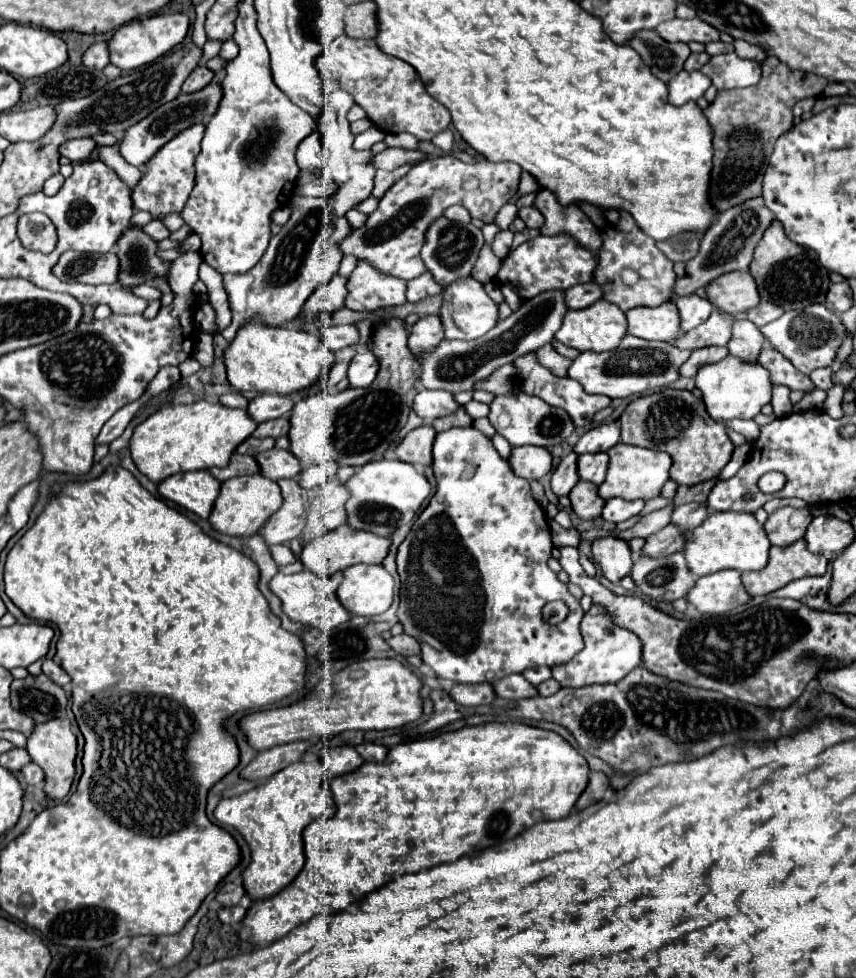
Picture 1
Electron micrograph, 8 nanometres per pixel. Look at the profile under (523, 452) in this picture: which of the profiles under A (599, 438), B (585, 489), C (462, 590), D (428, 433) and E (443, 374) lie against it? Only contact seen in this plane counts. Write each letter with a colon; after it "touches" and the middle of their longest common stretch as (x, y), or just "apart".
A: apart
B: apart
C: touches (515, 473)
D: apart
E: apart

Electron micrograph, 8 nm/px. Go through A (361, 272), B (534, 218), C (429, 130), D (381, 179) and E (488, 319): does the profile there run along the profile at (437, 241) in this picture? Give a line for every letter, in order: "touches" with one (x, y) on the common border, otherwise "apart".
A: apart
B: apart
C: apart
D: apart
E: touches (456, 279)

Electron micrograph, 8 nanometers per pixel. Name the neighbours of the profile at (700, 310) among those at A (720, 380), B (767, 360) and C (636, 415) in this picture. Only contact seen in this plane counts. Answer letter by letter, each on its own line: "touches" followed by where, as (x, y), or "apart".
A: apart
B: apart
C: apart

